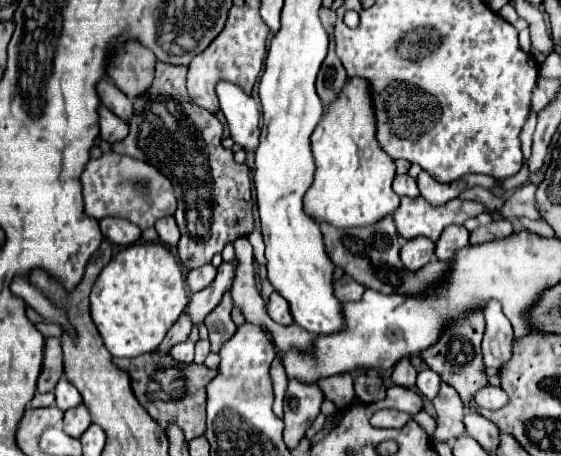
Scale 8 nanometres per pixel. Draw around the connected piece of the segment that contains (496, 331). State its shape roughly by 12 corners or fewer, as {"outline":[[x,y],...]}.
{"outline":[[501,303],[485,307],[483,361],[499,369],[511,357],[513,327]]}

